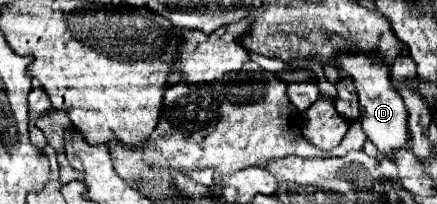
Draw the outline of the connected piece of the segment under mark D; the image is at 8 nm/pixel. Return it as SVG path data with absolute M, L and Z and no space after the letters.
M342 50L336 60L340 64L340 70L354 82L354 88L358 92L360 112L362 112L360 122L362 122L366 136L376 144L376 148L380 150L380 154L384 158L392 158L394 150L406 148L406 142L408 142L406 118L408 118L408 114L406 114L400 94L392 86L390 66L384 60L376 60L374 56L354 54L354 52L346 52L346 50Z

